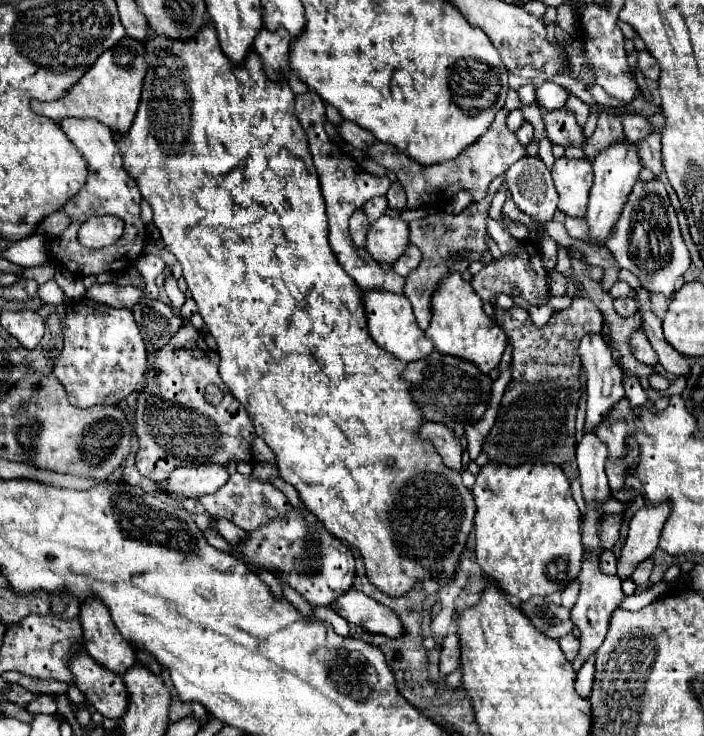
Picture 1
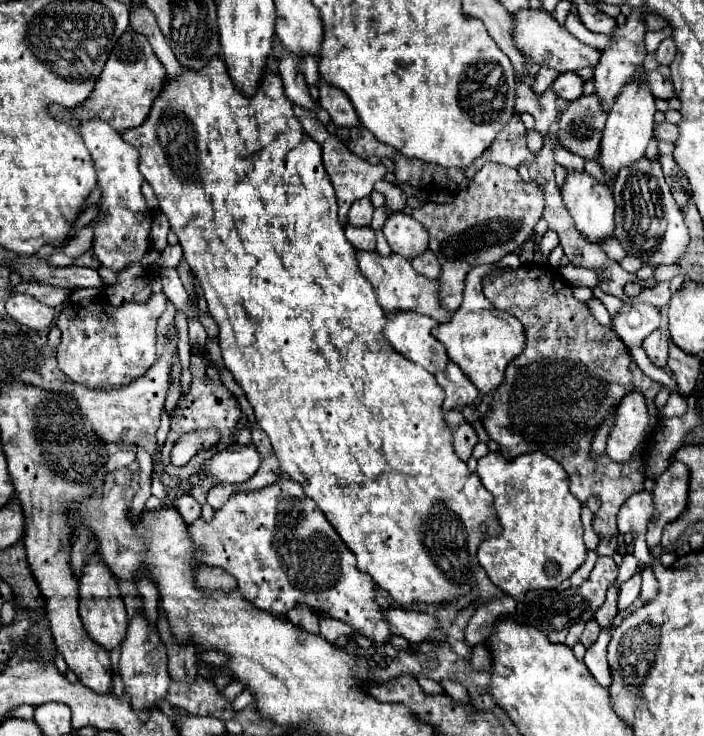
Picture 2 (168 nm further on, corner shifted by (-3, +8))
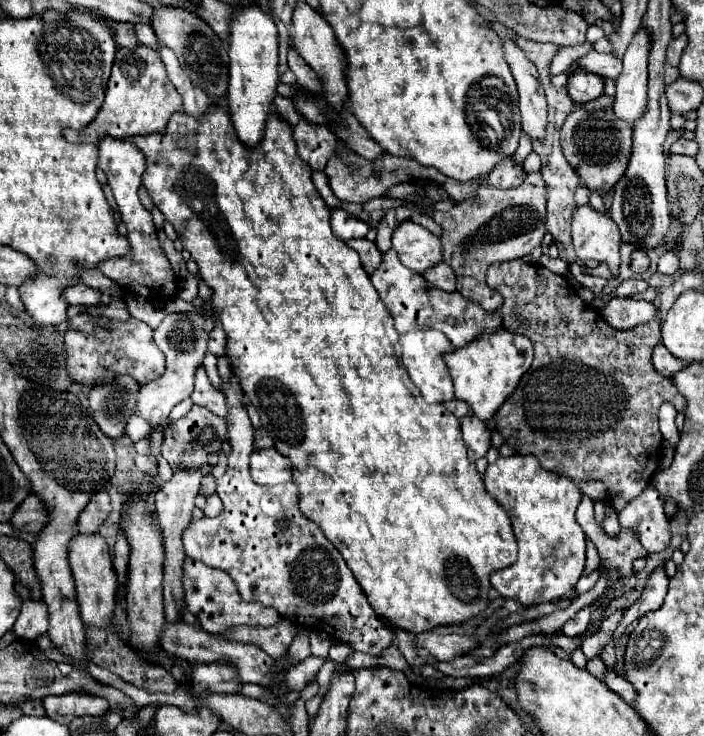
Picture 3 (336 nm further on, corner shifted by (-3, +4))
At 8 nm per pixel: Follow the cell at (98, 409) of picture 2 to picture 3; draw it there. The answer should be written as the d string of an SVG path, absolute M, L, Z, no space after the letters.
M199 311L169 313L161 321L161 325L155 329L155 343L167 359L167 369L163 377L139 389L137 415L145 417L151 425L159 425L163 419L167 419L167 415L179 401L187 399L193 393L195 373L199 367L203 367L203 357L207 353L207 341L209 341L209 331L205 331L205 317Z

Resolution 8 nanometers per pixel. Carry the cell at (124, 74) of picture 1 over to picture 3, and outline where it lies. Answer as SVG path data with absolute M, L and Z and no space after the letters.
M139 45L135 49L119 49L115 55L113 71L109 77L109 87L105 95L105 103L95 119L95 123L87 125L87 129L79 133L65 135L71 143L85 141L97 143L103 137L113 139L129 139L135 135L151 135L151 133L165 133L167 121L173 113L181 111L181 95L173 87L167 77L165 65L155 49Z

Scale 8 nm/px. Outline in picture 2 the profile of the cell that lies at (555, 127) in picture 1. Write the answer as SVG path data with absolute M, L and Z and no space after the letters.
M583 95L571 101L559 115L559 143L581 157L595 157L605 119L607 113L599 111L595 95Z

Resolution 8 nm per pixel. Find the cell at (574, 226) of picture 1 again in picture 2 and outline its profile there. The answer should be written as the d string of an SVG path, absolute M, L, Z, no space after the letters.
M609 237L609 239L601 241L599 245L601 245L601 249L603 249L603 251L613 259L613 261L621 261L623 257L627 257L627 253L623 251L623 247L621 247L613 237Z

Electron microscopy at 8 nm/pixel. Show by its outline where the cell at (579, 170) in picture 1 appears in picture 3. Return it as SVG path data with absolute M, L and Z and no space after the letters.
M585 205L573 217L573 247L579 261L607 263L611 275L619 275L621 233L607 213L599 213Z

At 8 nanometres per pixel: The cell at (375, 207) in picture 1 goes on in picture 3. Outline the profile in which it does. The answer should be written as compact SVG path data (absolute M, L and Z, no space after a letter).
M333 209L331 227L333 227L333 233L343 241L365 237L367 231L369 231L365 221L359 221L359 219L351 217L345 209Z

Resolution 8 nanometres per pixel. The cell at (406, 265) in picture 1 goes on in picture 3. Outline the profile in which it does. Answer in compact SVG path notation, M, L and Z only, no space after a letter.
M437 263L437 267L431 267L423 273L423 277L433 285L443 291L455 291L455 273L447 263Z

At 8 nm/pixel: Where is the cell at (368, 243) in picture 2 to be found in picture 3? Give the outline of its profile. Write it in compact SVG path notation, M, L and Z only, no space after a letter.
M351 239L351 243L347 243L347 245L359 253L361 263L363 263L363 267L365 267L365 271L369 275L379 267L381 253L379 253L379 249L371 241L367 241L367 239Z

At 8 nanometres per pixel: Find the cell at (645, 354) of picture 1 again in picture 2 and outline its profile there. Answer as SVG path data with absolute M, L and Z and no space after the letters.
M653 331L647 335L647 339L643 339L643 349L653 365L667 365L667 335L663 335L663 331Z

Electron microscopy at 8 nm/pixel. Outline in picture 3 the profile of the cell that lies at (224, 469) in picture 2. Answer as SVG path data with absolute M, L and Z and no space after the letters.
M275 447L251 453L251 477L259 485L279 485L293 479L291 461L287 461Z

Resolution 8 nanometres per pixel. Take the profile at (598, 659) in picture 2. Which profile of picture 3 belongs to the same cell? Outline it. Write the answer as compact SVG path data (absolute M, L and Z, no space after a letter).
M607 671L607 677L605 677L605 683L611 691L615 691L619 697L623 697L629 705L635 705L635 687L621 675L617 675L615 671Z

